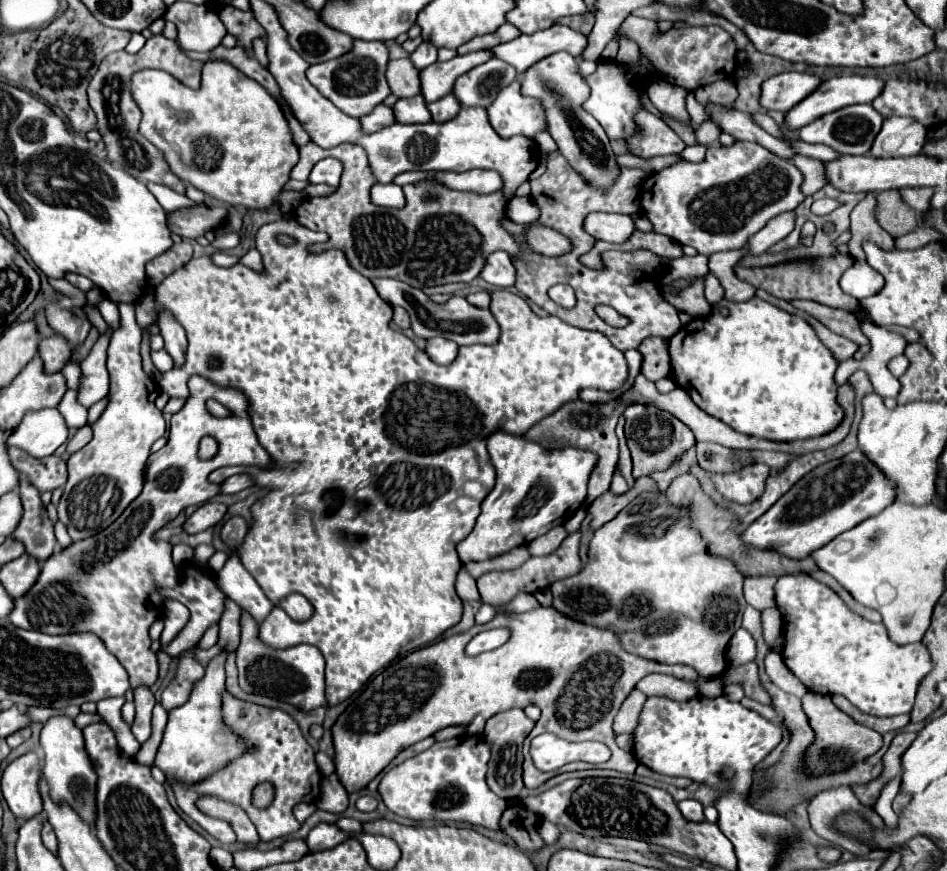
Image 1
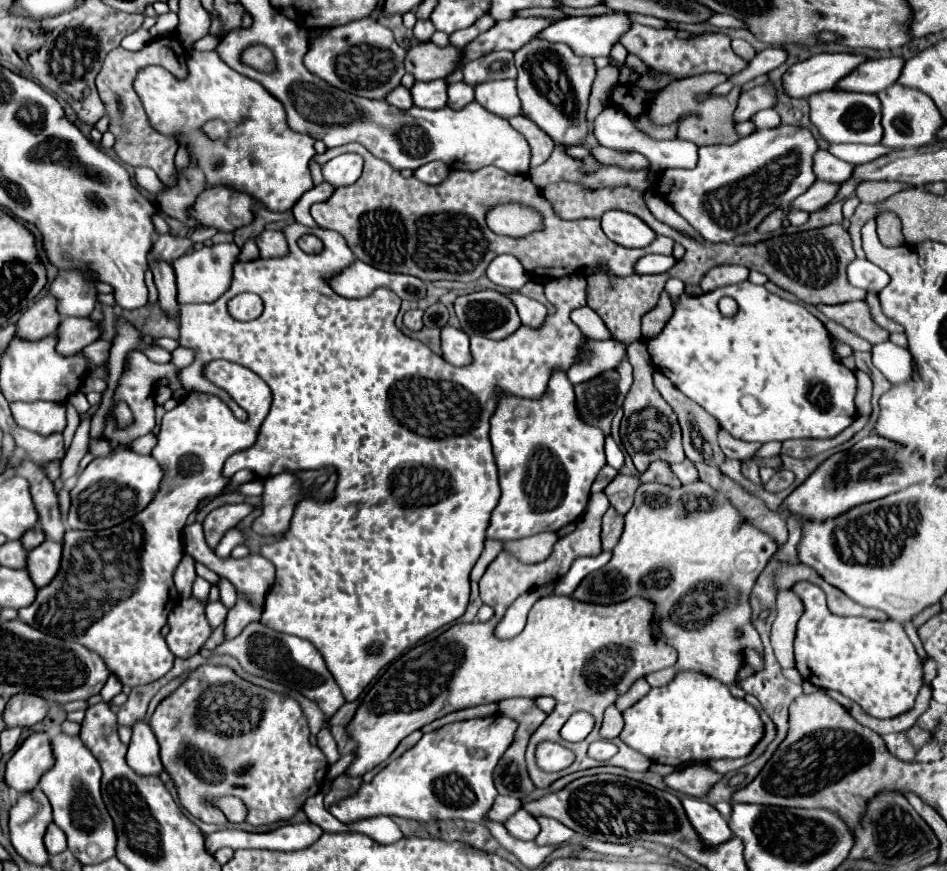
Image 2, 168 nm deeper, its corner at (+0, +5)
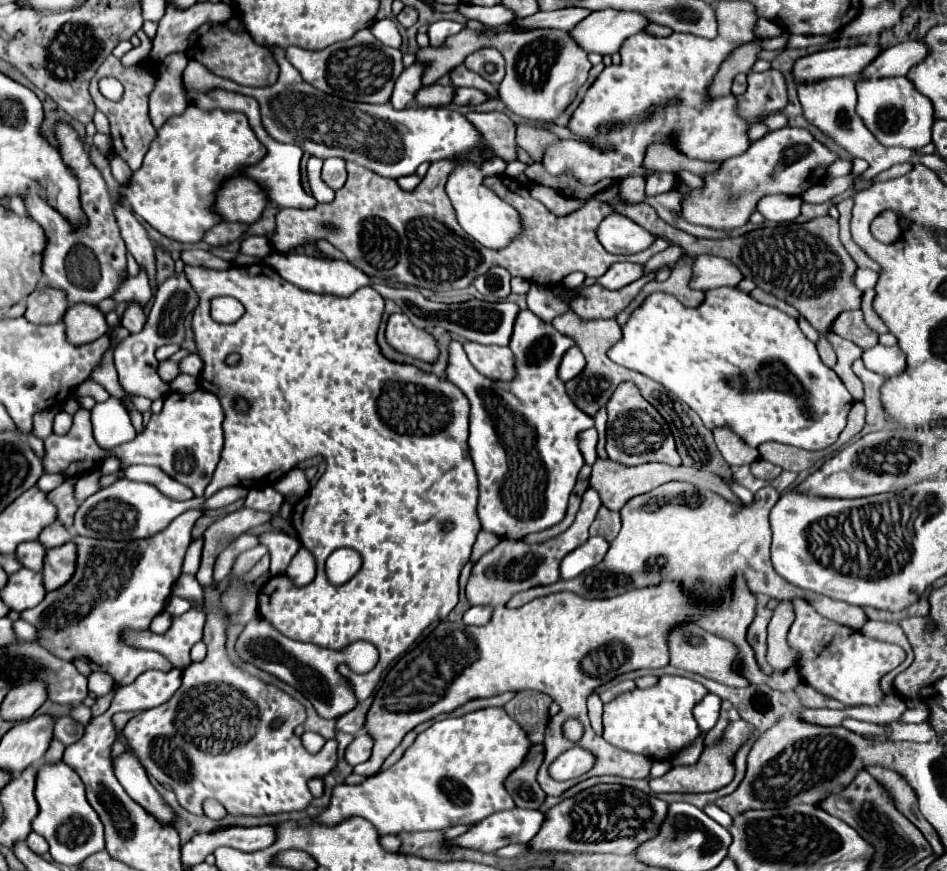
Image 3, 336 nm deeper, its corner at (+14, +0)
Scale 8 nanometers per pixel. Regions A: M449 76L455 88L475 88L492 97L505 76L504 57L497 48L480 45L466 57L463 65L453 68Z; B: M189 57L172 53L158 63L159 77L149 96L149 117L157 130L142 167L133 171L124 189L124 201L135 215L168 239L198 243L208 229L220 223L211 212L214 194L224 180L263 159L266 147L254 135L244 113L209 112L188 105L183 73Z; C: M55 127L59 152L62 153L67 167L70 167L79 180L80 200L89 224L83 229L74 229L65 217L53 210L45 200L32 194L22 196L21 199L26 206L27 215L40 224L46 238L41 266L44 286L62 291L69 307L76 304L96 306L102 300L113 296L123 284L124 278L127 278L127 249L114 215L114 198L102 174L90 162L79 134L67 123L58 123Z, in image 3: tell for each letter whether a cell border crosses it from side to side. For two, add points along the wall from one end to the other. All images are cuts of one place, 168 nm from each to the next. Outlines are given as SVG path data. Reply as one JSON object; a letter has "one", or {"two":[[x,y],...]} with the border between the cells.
{"A":{"two":[[462,65],[478,73],[495,87]]},"B":{"two":[[189,105],[182,113],[171,116],[157,130]]},"C":"one"}

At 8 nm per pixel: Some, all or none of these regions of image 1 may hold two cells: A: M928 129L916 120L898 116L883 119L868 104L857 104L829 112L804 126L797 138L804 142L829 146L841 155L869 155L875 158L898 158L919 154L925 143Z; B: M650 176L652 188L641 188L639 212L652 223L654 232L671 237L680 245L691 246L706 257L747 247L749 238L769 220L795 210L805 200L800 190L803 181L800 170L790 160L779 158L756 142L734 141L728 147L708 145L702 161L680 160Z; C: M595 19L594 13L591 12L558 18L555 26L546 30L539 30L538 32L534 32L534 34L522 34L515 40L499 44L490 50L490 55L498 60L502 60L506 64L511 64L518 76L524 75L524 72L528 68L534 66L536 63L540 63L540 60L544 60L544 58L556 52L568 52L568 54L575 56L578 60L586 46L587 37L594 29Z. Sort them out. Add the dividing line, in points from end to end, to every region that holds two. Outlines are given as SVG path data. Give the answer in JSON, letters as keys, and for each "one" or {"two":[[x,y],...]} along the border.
{"A":{"two":[[884,119],[871,143],[870,153]]},"B":"one","C":{"two":[[556,25],[558,23],[567,25],[586,37]]}}

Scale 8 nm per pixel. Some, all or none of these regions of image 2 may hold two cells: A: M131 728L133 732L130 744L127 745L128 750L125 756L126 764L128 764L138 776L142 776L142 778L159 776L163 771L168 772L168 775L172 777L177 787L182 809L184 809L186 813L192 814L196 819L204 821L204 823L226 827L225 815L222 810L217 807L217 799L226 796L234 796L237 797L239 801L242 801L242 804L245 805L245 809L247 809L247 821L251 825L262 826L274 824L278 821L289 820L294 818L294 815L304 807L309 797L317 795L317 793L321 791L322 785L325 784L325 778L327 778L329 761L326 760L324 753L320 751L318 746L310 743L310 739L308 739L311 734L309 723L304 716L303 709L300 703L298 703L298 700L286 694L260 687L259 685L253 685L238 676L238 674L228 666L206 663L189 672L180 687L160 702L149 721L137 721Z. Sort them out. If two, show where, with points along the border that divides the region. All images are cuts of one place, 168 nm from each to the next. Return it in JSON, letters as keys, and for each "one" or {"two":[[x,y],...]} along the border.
{"A":{"two":[[149,721],[151,733],[158,745],[159,759],[165,770]]}}

